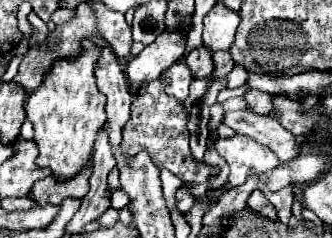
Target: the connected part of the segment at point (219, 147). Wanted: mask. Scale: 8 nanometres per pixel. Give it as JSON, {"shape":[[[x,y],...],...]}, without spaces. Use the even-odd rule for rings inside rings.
{"shape":[[[235,134],[231,138],[217,138],[215,150],[227,160],[231,168],[231,186],[241,186],[249,174],[265,174],[279,166],[279,158],[271,152],[271,148],[251,140],[249,136]]]}

